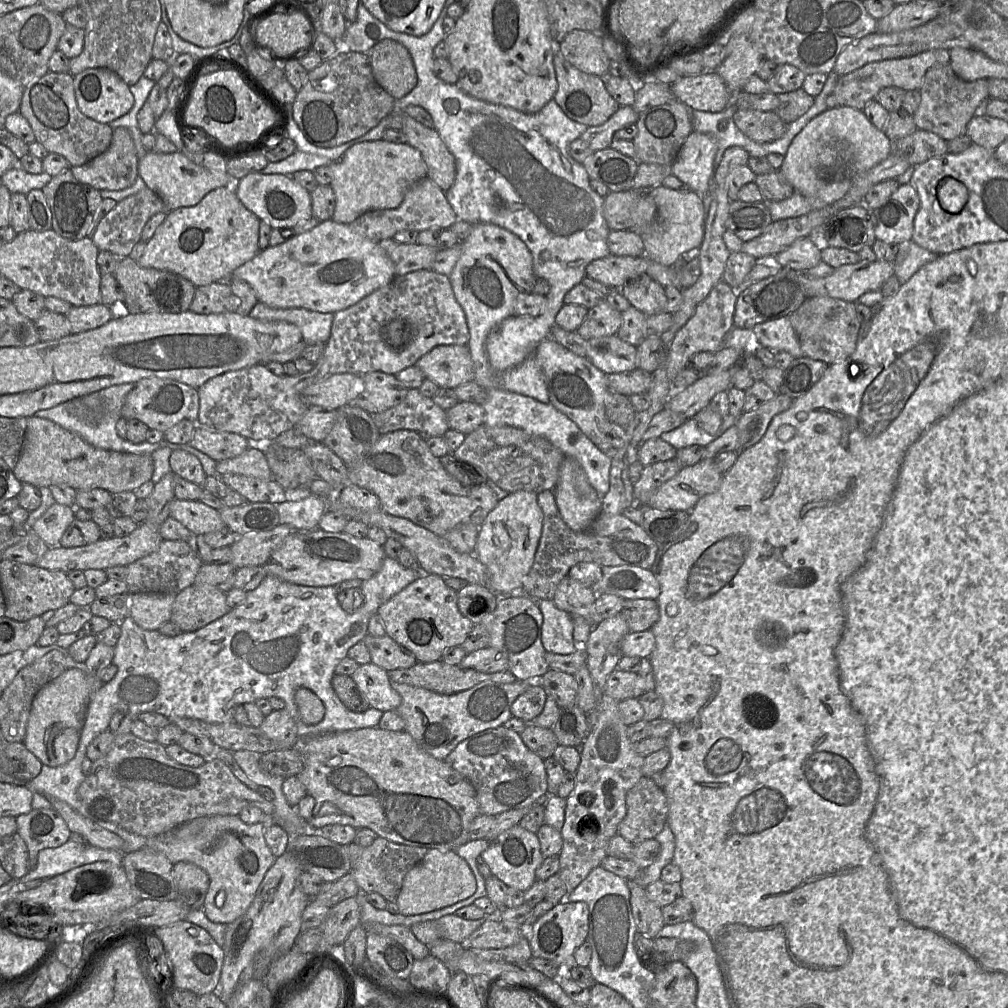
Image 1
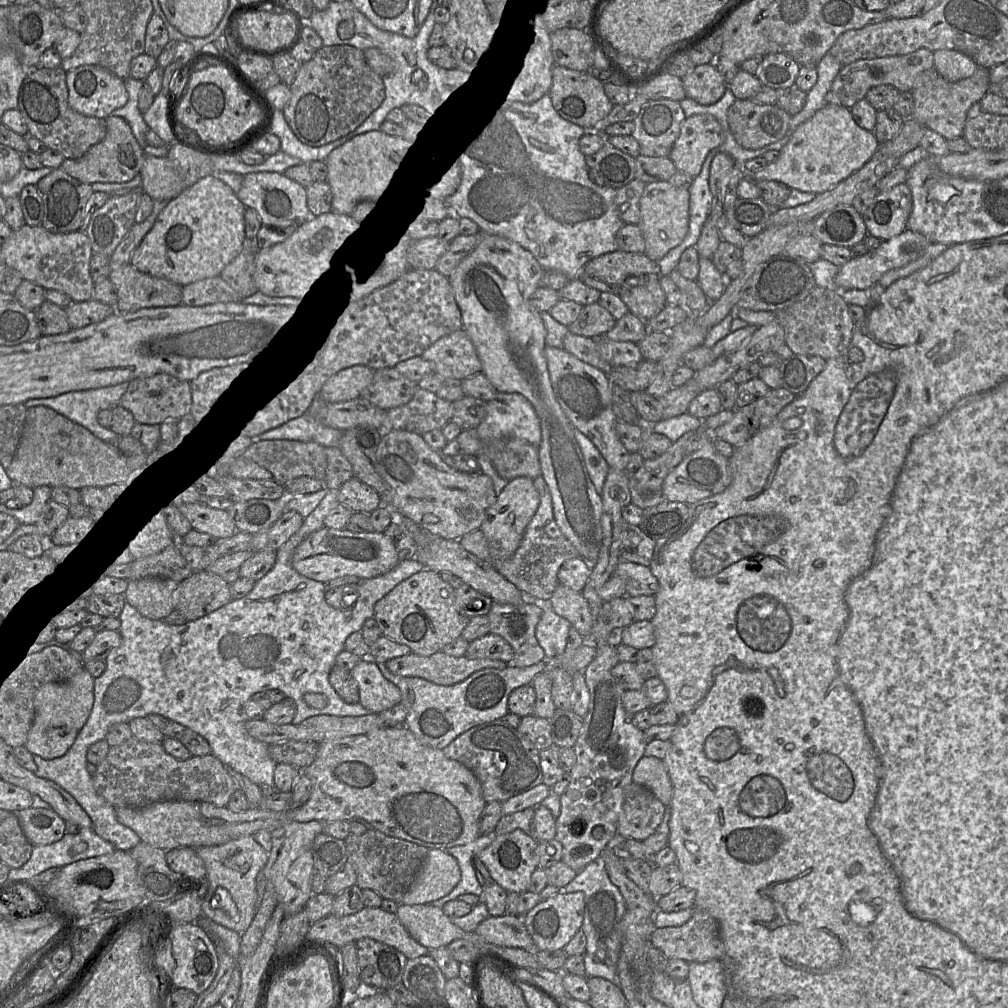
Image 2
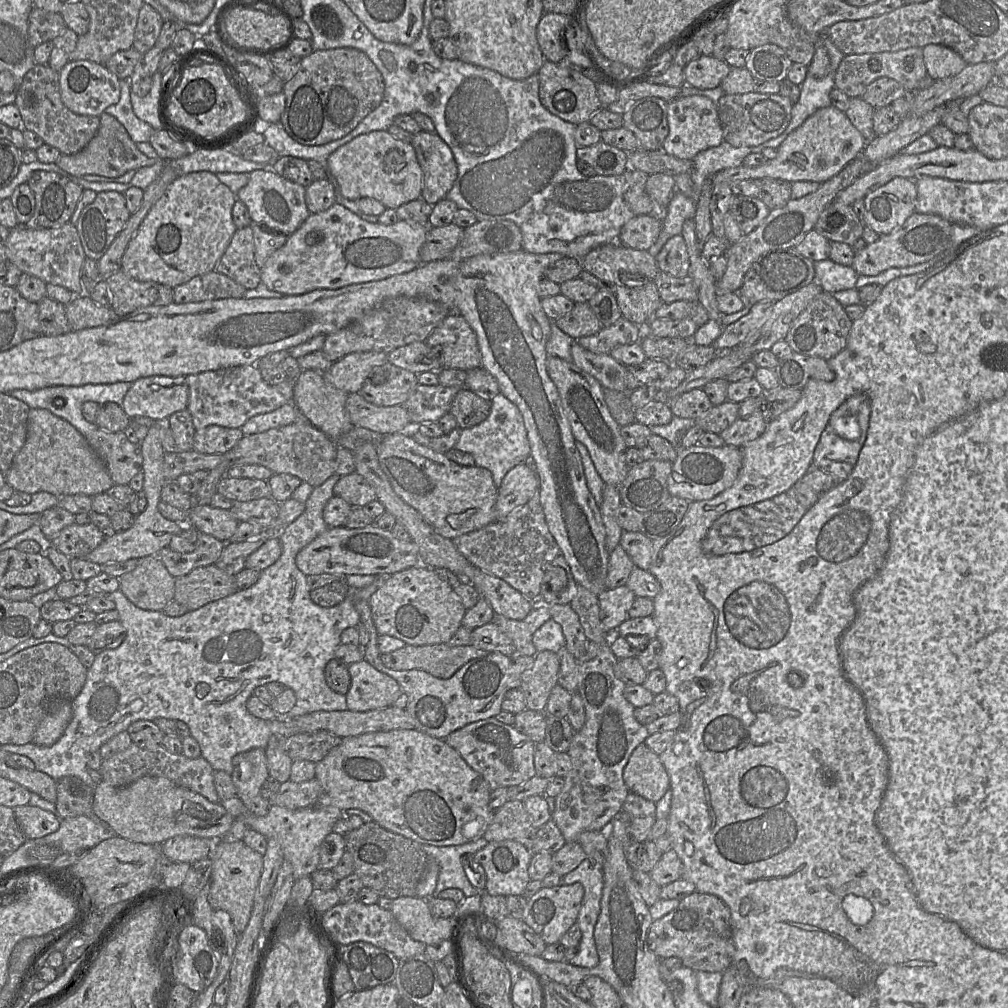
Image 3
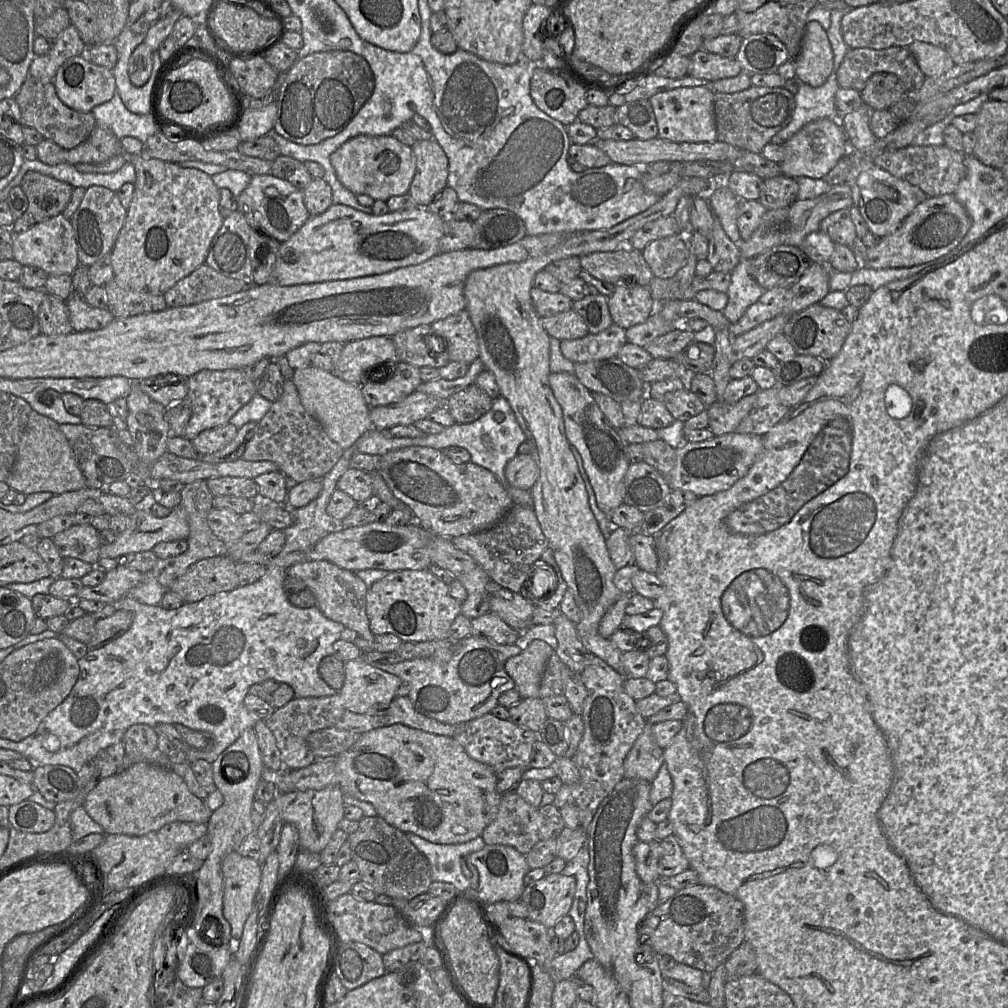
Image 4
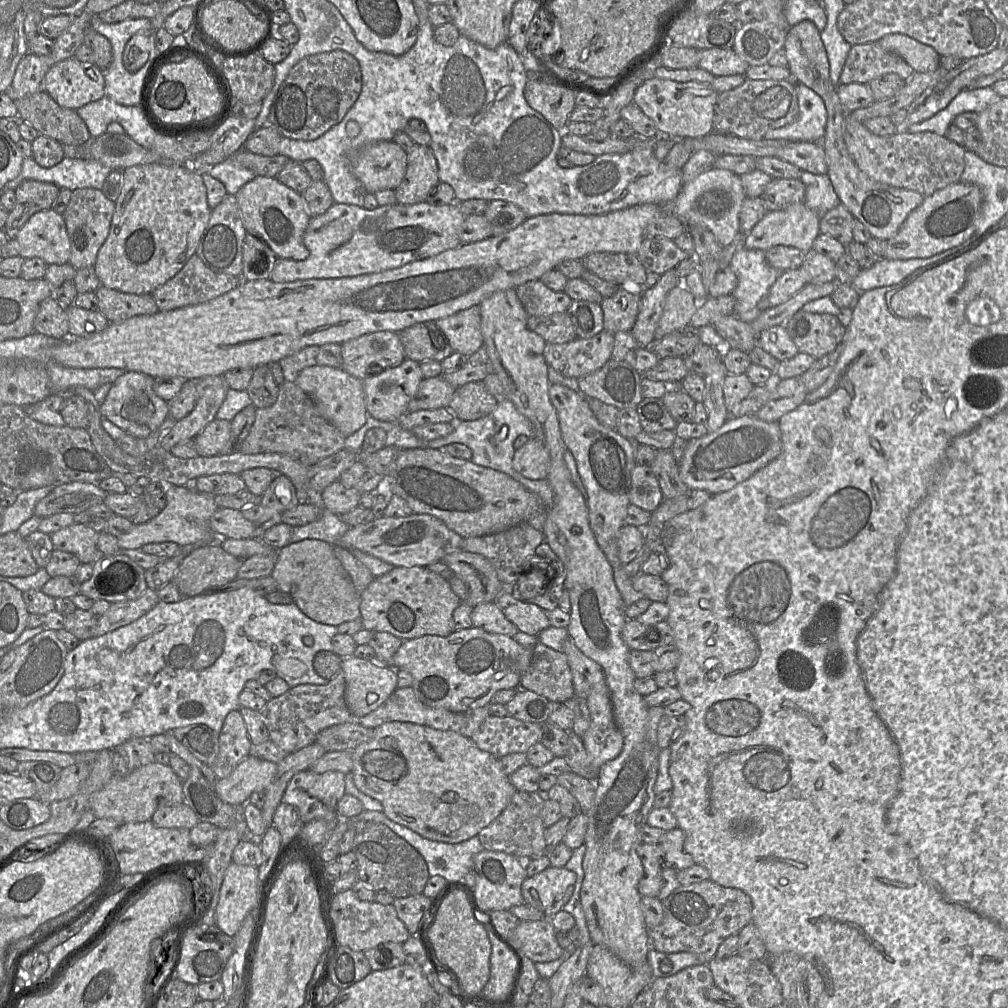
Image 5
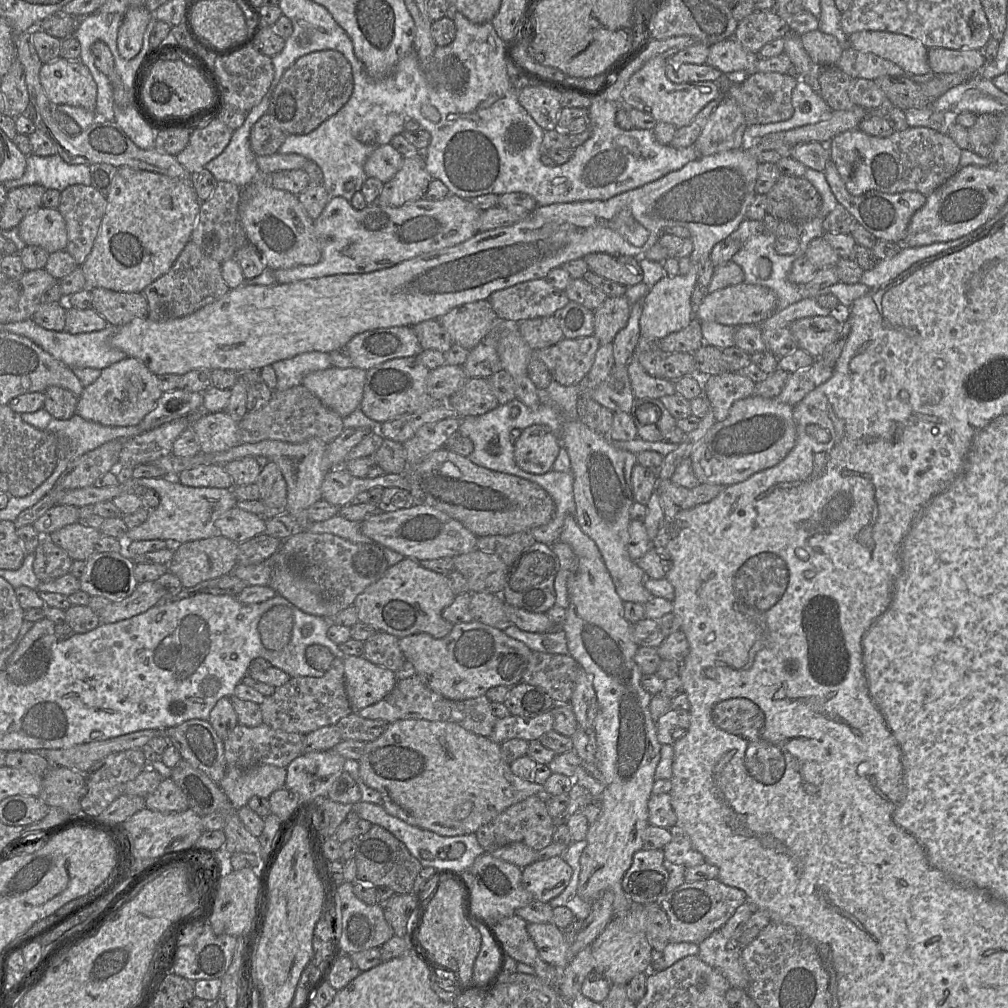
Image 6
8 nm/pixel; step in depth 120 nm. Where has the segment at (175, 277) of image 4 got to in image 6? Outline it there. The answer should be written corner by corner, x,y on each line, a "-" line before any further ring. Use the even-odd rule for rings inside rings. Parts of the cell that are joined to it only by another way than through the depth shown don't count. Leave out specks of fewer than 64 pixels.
118,168
106,196
106,209
91,252
81,267
86,288
106,288
117,292
142,292
154,280
169,271
191,239
201,201
189,179
178,179
157,172

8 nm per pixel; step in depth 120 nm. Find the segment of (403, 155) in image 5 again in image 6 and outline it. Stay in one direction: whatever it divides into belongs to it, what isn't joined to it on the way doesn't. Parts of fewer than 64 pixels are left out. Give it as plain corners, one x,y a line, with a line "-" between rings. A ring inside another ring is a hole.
385,144
373,151
365,160
363,169
367,177
382,183
389,181
399,170
404,156
391,144

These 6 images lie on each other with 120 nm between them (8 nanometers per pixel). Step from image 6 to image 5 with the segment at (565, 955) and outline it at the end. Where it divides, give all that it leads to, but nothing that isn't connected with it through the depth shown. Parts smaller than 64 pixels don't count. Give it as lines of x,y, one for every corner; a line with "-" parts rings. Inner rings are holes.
549,919
520,921
511,933
510,943
534,963
556,960
564,952

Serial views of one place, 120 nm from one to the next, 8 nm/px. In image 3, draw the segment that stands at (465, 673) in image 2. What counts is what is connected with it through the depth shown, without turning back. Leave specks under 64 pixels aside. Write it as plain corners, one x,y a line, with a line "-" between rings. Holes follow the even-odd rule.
448,643
406,644
394,651
380,653
380,660
390,669
421,669
438,678
449,678
470,660
488,653
472,644
463,646
452,646

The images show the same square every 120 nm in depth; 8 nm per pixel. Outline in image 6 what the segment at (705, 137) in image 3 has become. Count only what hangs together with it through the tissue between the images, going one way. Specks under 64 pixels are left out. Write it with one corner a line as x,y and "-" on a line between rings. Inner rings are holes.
655,57
648,60
634,73
622,91
623,105
630,105
651,115
656,122
674,125
677,129
689,125
699,111
710,101
721,96
721,89
713,81
674,83
665,73
668,60

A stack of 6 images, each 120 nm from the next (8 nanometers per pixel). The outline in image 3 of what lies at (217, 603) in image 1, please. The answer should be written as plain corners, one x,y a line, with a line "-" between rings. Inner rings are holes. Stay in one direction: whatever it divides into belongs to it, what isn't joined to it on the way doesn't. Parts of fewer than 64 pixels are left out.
211,564
176,578
174,600
193,611
237,590
234,576

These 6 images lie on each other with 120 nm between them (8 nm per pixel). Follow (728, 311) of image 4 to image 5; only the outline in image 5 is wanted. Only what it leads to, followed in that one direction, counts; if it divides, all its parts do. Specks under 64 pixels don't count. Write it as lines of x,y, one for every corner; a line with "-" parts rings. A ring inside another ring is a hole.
739,235
738,248
730,267
738,279
737,287
732,292
735,298
733,315
751,323
763,311
763,299
783,272
767,263
764,250
745,248
742,239
746,235

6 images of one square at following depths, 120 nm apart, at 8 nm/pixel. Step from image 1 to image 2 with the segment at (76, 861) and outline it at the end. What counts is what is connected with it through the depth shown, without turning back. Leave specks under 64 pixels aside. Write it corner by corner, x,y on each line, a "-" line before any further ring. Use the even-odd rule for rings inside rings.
79,827
78,833
65,833
57,842
33,846
29,860
20,868
10,868
8,879
31,879
49,868
64,867
79,860
111,854
115,850
93,828

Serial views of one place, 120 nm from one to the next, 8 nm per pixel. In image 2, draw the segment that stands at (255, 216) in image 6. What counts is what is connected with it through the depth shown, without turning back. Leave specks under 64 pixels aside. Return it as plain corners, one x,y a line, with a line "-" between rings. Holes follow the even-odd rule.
257,172
246,174
237,197
246,208
254,209
262,224
266,226
298,226
311,217
307,205
306,188
289,179
283,173

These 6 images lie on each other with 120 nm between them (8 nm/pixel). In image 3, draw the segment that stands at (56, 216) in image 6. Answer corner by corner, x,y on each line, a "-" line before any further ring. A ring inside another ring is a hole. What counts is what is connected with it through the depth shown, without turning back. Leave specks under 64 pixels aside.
68,222
59,228
30,229
17,225
10,230
4,242
8,261
23,273
33,275
46,284
55,284
70,290
74,295
82,295
81,269
86,259
83,246
75,225

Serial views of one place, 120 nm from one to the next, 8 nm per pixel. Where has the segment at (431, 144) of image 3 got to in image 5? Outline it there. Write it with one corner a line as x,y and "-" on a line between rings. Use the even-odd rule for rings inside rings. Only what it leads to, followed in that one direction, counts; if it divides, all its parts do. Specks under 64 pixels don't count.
415,144
407,152
407,167
401,183
394,189
395,204
425,201
439,183
438,166
429,146

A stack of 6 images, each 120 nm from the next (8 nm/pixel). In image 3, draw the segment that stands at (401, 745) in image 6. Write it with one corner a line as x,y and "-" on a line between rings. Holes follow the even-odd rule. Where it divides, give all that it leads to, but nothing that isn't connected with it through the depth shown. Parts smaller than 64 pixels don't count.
417,729
377,731
343,738
320,762
315,777
322,787
316,806
335,806
345,812
360,809
383,828
422,845
454,846
483,838
494,811
489,807
491,789
484,777
470,767
445,739

